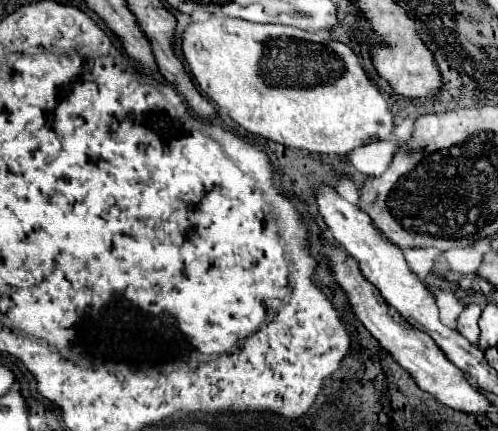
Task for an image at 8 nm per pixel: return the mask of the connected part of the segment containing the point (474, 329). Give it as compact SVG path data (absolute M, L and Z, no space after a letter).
M466 304L462 314L458 316L458 332L468 338L472 344L478 342L480 330L478 330L478 318L482 314L482 306L478 304Z

